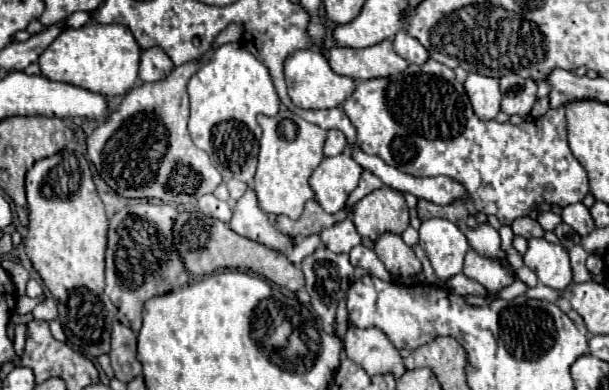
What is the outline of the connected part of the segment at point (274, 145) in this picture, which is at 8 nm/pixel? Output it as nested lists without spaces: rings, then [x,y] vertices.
[[[291,111],[277,113],[275,117],[257,117],[263,135],[259,149],[259,163],[255,173],[255,193],[259,199],[259,207],[265,213],[287,215],[289,219],[297,219],[303,213],[303,205],[313,199],[313,189],[309,187],[309,177],[323,161],[323,145],[327,131],[307,123]]]

